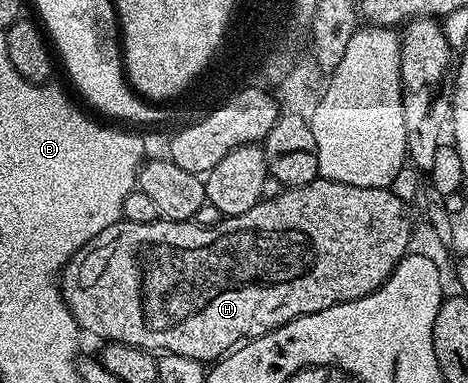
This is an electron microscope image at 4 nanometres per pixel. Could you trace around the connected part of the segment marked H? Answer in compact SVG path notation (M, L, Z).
M315 179L309 183L302 183L298 187L288 187L281 195L271 197L265 197L260 202L254 205L254 209L246 209L246 213L238 213L237 215L230 215L221 218L221 223L212 223L209 227L199 227L199 222L189 221L187 223L179 223L173 219L155 219L152 223L146 225L138 225L137 223L125 223L123 221L110 225L106 229L102 229L102 233L98 233L96 239L91 239L81 250L80 254L75 255L70 262L64 266L64 270L60 277L60 290L66 301L66 305L70 309L70 313L74 317L74 321L80 326L81 332L87 333L88 331L92 335L97 335L100 341L107 341L110 343L125 343L126 345L134 345L135 347L141 347L143 351L151 351L153 353L167 353L170 355L181 355L182 357L194 357L199 363L208 365L217 359L223 359L229 351L240 346L241 343L262 337L266 333L270 333L274 329L278 329L282 325L286 325L290 321L294 321L298 317L303 315L309 315L310 313L318 313L322 309L330 309L334 305L339 303L345 303L346 301L358 301L358 297L366 297L370 293L374 293L386 282L387 279L392 276L392 271L400 264L401 259L405 255L409 254L410 247L408 242L412 239L412 219L408 216L409 204L405 200L399 199L393 193L392 190L386 187L379 187L378 189L362 189L362 185L342 185L338 181L330 181L329 179Z

